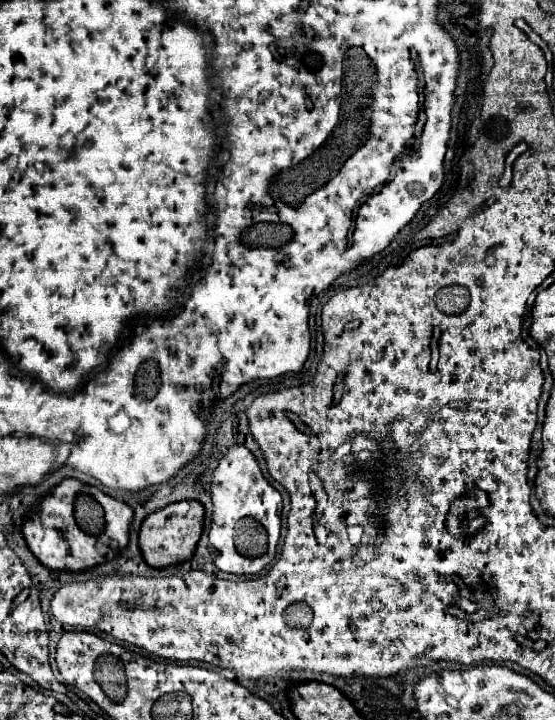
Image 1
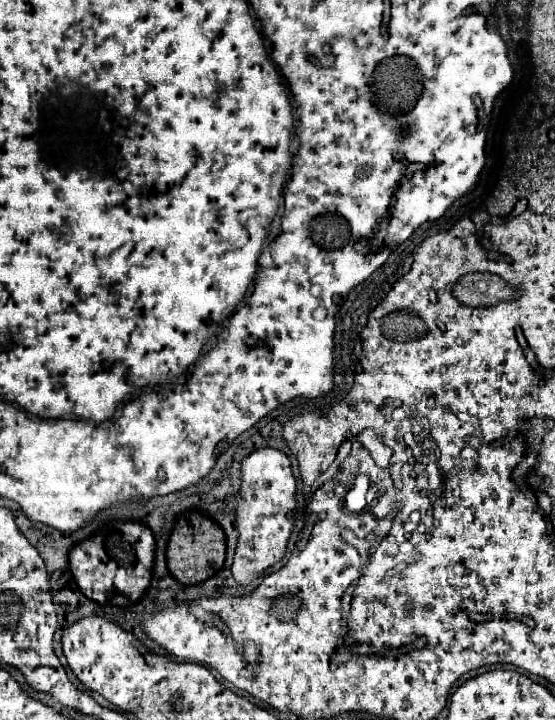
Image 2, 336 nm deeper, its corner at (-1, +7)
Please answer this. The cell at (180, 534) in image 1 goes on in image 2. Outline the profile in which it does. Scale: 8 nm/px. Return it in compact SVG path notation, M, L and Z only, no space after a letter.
M193 510L185 512L183 516L179 516L177 526L171 534L169 546L167 546L167 564L169 564L169 572L171 576L187 586L193 584L201 584L207 578L215 576L225 562L225 532L221 530L221 526L213 520L209 520L203 514L195 514Z

